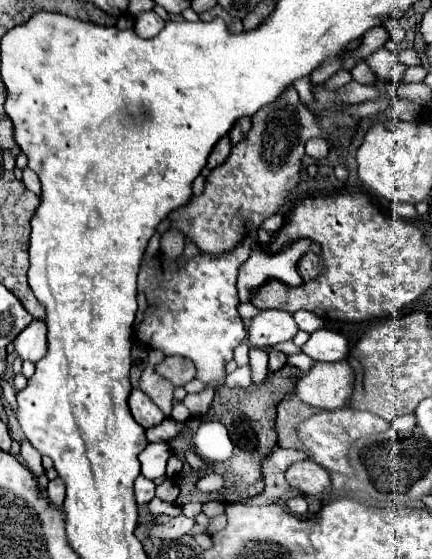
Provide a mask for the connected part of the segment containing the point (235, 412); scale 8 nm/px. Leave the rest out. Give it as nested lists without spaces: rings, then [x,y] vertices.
[[[283,366],[281,370],[271,372],[265,378],[265,382],[261,382],[261,384],[251,384],[249,388],[243,388],[243,390],[241,388],[233,390],[227,386],[221,386],[219,390],[215,390],[215,398],[211,402],[211,410],[207,414],[207,420],[221,422],[227,428],[229,438],[235,446],[231,460],[227,460],[225,464],[219,464],[217,474],[221,474],[225,478],[225,486],[215,494],[203,494],[193,484],[185,484],[187,482],[183,478],[185,474],[179,474],[175,480],[177,486],[181,488],[181,494],[177,498],[179,506],[185,506],[187,502],[209,502],[209,500],[231,504],[231,502],[241,502],[245,498],[253,498],[263,492],[261,462],[277,446],[275,406],[283,400],[285,394],[293,392],[293,384],[295,384],[295,380],[299,380],[299,376],[301,376],[301,370],[297,370],[293,366]]]

